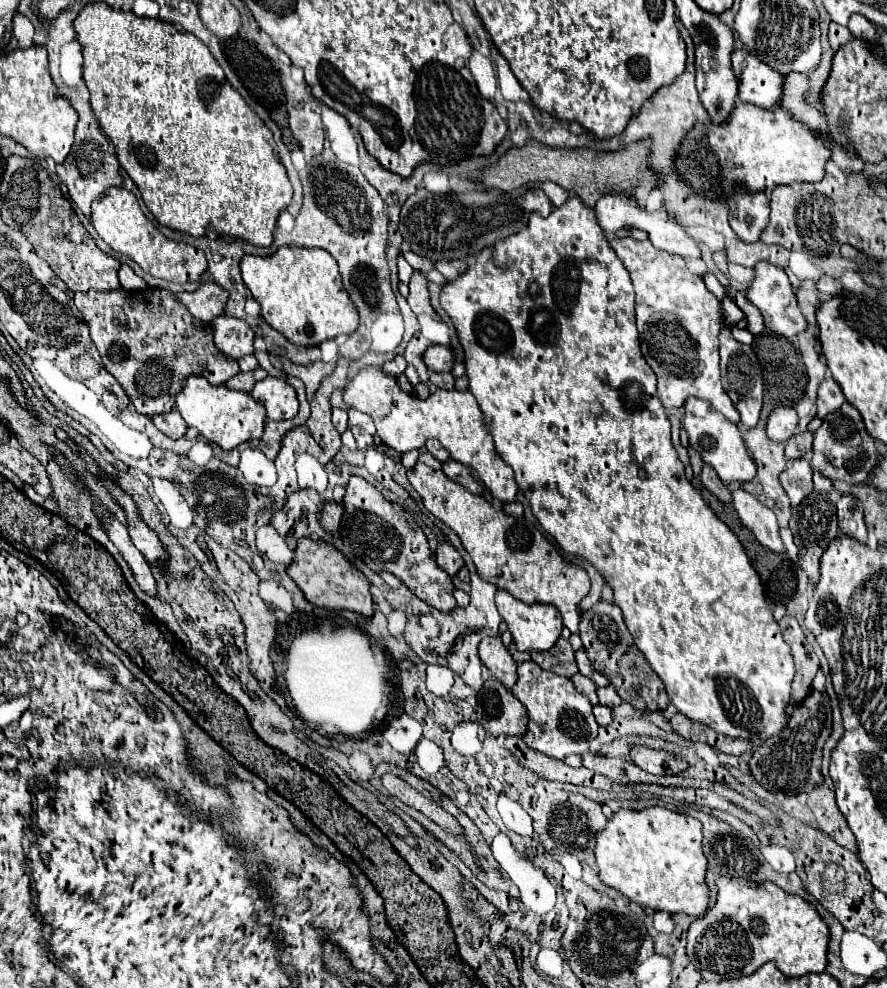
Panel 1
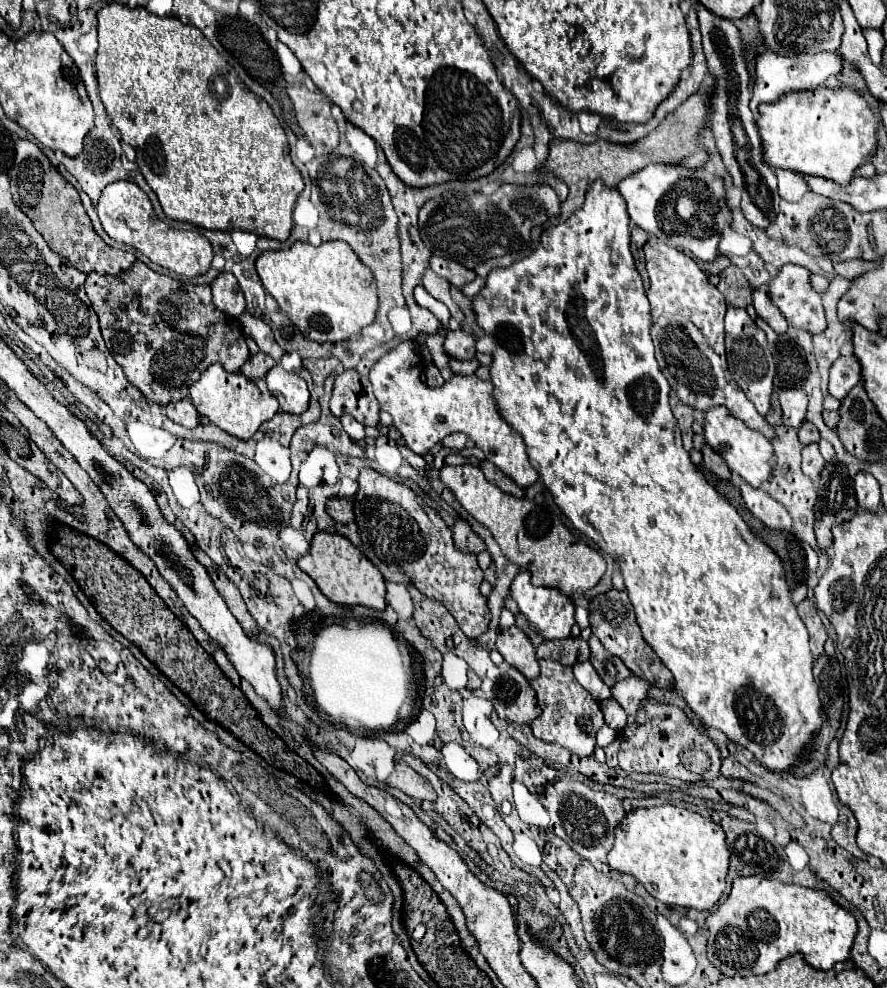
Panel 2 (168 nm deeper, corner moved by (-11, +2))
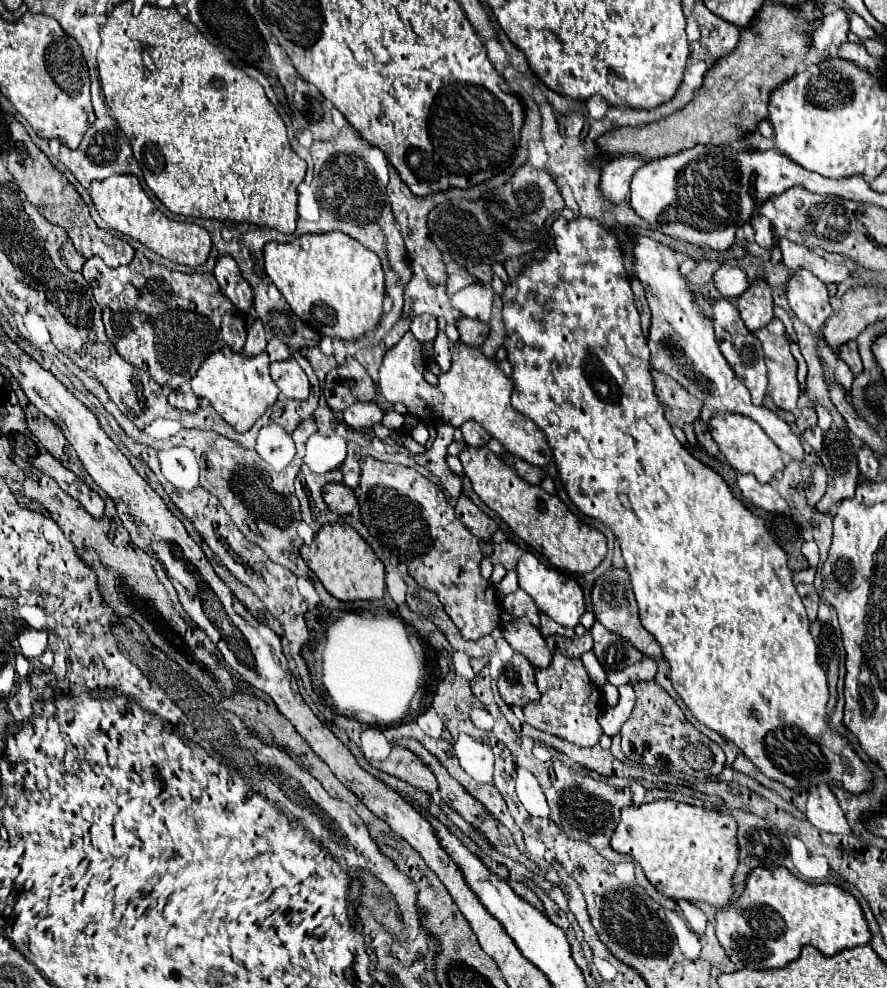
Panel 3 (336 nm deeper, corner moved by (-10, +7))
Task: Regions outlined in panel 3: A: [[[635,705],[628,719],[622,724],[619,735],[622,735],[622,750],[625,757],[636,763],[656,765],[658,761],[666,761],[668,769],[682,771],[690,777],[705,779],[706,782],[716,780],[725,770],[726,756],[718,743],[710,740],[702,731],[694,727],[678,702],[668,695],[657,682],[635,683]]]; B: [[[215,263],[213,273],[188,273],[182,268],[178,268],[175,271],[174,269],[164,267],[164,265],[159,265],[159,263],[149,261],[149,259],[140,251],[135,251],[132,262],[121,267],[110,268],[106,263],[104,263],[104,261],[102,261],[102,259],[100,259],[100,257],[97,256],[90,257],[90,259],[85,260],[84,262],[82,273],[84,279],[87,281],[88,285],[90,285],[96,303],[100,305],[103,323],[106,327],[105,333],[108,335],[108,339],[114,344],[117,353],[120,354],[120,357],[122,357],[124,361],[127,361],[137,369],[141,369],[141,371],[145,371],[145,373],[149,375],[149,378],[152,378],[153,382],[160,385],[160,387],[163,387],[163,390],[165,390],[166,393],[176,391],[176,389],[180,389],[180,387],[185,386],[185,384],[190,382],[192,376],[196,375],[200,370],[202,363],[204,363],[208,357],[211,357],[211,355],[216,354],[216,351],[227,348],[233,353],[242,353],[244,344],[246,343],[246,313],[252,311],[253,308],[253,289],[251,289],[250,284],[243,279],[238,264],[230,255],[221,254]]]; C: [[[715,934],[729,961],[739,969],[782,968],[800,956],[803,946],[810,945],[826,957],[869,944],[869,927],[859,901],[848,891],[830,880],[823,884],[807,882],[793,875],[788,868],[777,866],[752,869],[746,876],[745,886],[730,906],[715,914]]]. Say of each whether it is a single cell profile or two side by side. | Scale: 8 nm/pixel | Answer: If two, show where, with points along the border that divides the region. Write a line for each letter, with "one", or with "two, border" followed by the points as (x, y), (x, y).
A: one
B: two, border (213, 273), (219, 290), (234, 306), (245, 314)
C: one

